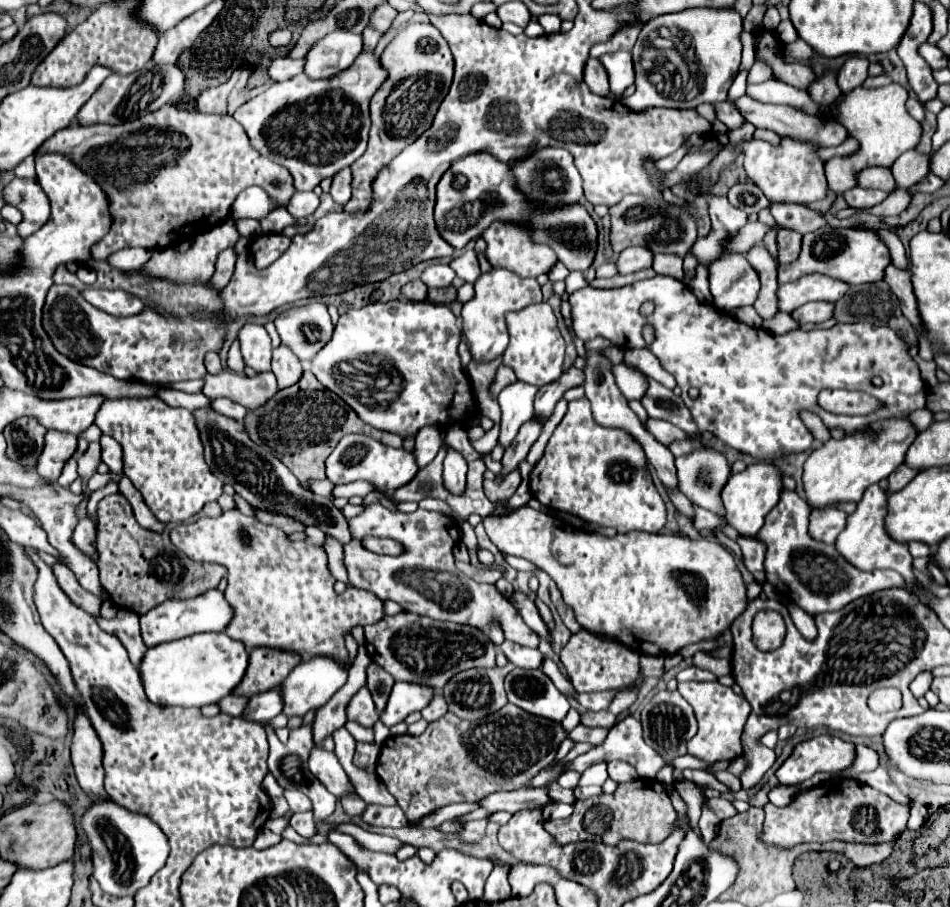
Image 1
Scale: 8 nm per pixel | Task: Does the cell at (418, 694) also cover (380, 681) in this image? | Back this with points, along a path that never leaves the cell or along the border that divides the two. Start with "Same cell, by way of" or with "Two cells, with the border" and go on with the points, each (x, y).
Two cells, with the border (380, 715), (385, 711), (385, 708), (387, 707), (389, 696), (391, 695), (393, 686), (395, 685), (396, 681)

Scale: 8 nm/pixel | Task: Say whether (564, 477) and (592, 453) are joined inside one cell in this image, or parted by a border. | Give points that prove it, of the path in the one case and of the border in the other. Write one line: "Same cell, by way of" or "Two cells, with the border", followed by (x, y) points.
Same cell, by way of (563, 450)

